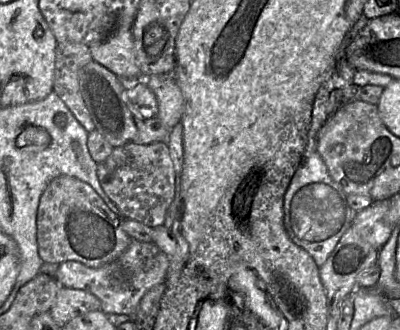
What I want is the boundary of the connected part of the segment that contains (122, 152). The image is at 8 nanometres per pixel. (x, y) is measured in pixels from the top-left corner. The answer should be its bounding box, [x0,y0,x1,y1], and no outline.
[97,140,175,227]

